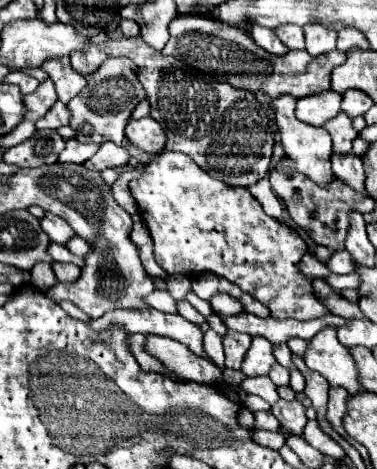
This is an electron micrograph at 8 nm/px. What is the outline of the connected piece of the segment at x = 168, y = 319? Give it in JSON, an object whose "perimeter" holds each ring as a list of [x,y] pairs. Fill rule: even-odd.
{"perimeter":[[[156,309],[150,311],[108,311],[98,319],[92,319],[90,325],[94,331],[102,331],[106,327],[110,327],[112,323],[124,325],[128,329],[128,333],[156,333],[160,337],[172,337],[174,341],[180,341],[182,345],[186,345],[192,353],[196,355],[204,355],[204,347],[202,347],[202,331],[198,329],[198,325],[186,321],[180,315],[168,315],[168,313],[160,313]]]}

